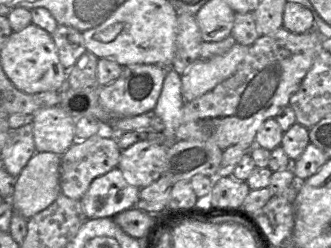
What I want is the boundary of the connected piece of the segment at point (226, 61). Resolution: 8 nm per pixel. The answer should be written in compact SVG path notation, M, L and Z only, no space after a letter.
M236 43L226 53L210 59L199 59L181 75L182 96L190 102L211 91L232 76L248 53L248 46Z

